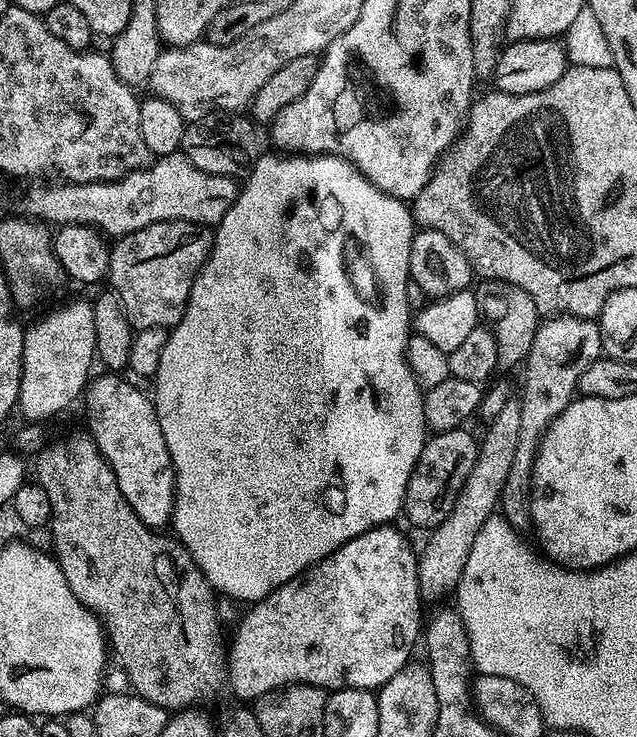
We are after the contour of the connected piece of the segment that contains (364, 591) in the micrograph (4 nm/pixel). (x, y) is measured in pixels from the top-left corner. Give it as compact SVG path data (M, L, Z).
M385 526L382 528L371 528L368 532L363 532L362 534L358 534L358 538L350 538L350 542L346 542L343 544L341 548L338 550L334 550L327 558L320 561L320 563L315 564L313 568L309 568L307 572L303 572L302 574L298 574L292 580L288 580L285 584L279 588L278 590L274 590L270 593L266 598L262 598L261 600L255 601L251 605L252 608L248 613L244 616L244 621L241 622L238 632L236 634L236 638L234 640L234 644L232 646L232 654L230 656L230 664L228 666L228 672L226 668L226 676L229 676L232 679L232 688L237 692L239 699L244 702L252 702L257 698L266 695L268 692L274 691L276 688L287 688L289 684L309 684L310 686L314 686L315 688L322 688L325 690L335 690L338 688L367 688L369 690L379 690L384 687L384 683L387 682L390 678L394 678L394 674L398 674L398 670L402 670L402 666L406 666L413 659L412 656L412 647L417 647L418 641L422 636L422 616L420 620L420 603L422 603L422 597L420 594L420 579L418 578L418 570L420 569L420 565L418 563L417 553L414 551L412 553L412 548L408 545L408 540L403 536L402 533L396 529L396 526Z

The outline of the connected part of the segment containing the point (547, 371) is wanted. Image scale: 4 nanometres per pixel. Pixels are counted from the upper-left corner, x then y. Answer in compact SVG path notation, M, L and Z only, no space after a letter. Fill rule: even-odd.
M575 316L548 318L541 323L534 338L534 346L530 346L530 354L526 361L526 378L524 380L524 396L519 399L522 410L522 426L518 433L518 447L514 454L514 463L510 465L510 474L506 474L506 486L500 491L499 515L515 530L528 528L532 522L532 476L536 469L536 456L541 448L549 428L562 412L577 399L582 374L595 360L601 359L602 351L598 323Z

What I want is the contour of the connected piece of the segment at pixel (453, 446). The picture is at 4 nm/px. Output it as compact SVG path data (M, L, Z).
M455 428L449 432L437 432L429 435L424 441L424 449L410 474L410 482L404 495L403 515L416 528L431 530L446 522L448 515L456 506L464 483L474 470L476 453L478 451L477 437L472 437L468 430Z

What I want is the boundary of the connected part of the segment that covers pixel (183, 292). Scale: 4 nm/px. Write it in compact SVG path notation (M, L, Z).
M181 220L158 222L154 226L146 226L137 232L119 237L111 245L108 258L107 279L112 280L111 291L122 298L122 306L126 310L126 318L133 329L166 328L171 329L182 318L186 310L186 302L190 298L190 290L196 281L196 275L204 261L212 251L213 233L203 224L191 224Z

